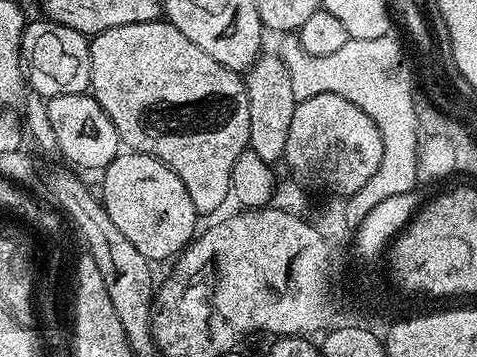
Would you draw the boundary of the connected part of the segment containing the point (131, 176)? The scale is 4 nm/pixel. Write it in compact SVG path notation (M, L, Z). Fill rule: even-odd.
M135 152L117 153L116 159L104 167L104 194L102 204L118 224L122 236L142 252L153 263L159 264L163 258L172 260L192 241L197 233L198 215L194 204L190 204L190 192L186 192L186 184L174 176L166 164L162 164L149 154Z

